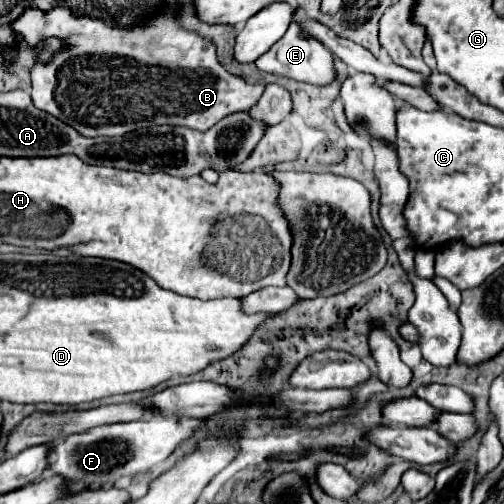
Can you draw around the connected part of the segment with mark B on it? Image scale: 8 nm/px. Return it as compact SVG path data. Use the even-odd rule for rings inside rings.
M29 5L29 9L25 9L9 27L15 33L21 33L31 47L35 41L45 37L63 37L67 41L67 49L59 53L47 67L39 61L33 67L31 97L37 109L51 113L67 125L73 125L73 129L77 129L77 133L83 137L121 137L149 125L185 125L189 129L205 131L229 113L241 111L249 111L255 121L261 121L269 127L281 123L291 111L291 95L287 89L279 85L249 85L245 79L227 73L217 61L215 45L209 39L183 31L173 19L149 21L149 27L137 25L137 29L113 29L113 25L105 25L105 21L73 13L71 9L65 9L65 5L53 7L49 11L33 9L33 5Z

